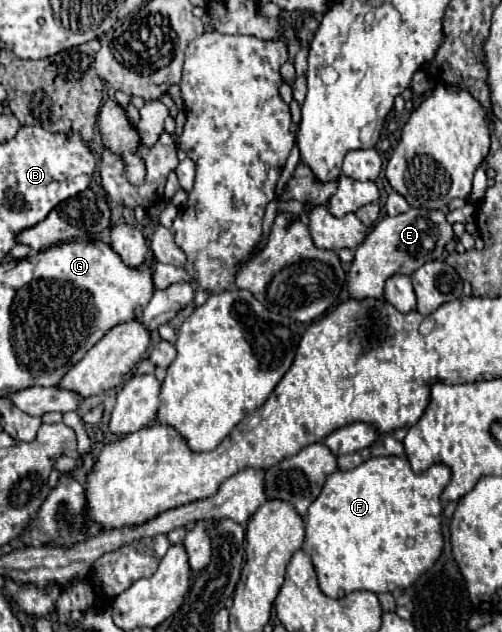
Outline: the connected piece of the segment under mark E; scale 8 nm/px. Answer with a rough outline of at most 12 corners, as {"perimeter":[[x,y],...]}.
{"perimeter":[[441,210],[385,216],[355,250],[351,296],[443,256]]}

